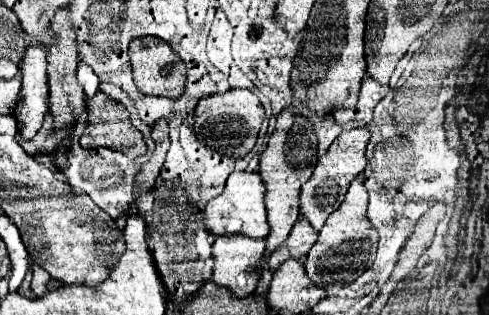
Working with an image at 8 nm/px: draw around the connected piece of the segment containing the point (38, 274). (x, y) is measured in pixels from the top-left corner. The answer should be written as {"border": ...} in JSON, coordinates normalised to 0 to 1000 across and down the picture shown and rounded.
{"border":[[[65,838],[65,927],[74,940],[98,933],[98,895],[102,895],[102,870],[94,870],[94,857],[86,857],[82,844]]]}

